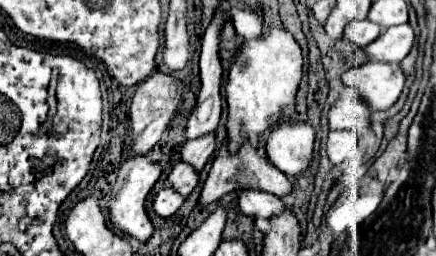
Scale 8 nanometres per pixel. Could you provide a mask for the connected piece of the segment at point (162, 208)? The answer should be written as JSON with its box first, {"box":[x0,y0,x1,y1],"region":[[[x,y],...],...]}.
{"box":[152,187,184,217],"region":[[[164,187],[156,193],[154,201],[152,201],[152,211],[158,215],[158,217],[172,217],[180,205],[184,201],[180,199],[180,195],[176,195],[176,191],[172,191],[170,187]]]}

